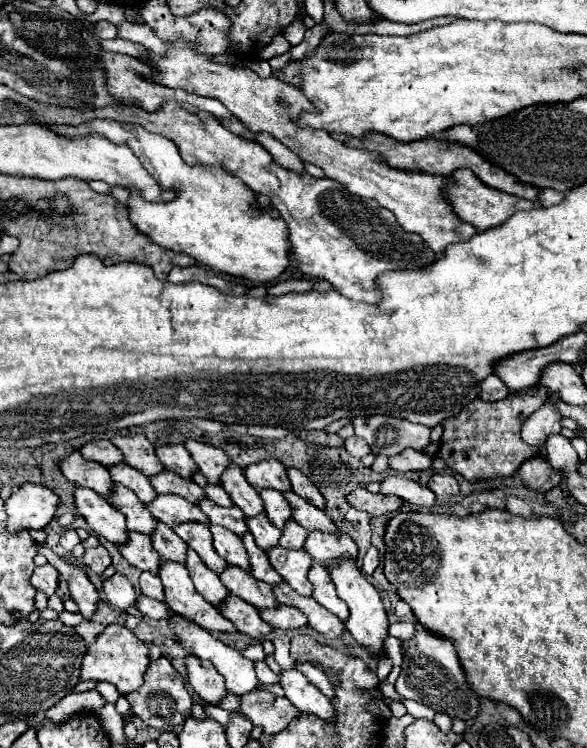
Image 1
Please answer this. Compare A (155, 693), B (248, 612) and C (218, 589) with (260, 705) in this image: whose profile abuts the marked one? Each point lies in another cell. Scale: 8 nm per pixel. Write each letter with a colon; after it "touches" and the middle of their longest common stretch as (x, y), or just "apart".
A: apart
B: apart
C: apart

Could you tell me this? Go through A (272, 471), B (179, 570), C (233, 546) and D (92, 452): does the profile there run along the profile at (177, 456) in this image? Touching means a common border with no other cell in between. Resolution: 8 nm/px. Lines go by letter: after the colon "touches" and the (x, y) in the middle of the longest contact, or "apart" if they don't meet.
A: apart
B: apart
C: apart
D: apart

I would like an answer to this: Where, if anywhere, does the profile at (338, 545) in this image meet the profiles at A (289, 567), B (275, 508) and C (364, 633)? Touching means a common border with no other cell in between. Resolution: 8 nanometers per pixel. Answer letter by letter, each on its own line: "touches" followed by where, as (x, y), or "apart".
A: touches (308, 553)
B: apart
C: touches (340, 556)

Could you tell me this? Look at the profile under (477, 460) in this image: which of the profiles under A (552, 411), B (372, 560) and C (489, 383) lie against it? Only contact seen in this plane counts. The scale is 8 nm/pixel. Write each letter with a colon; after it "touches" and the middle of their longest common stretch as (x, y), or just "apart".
A: touches (523, 425)
B: apart
C: touches (495, 400)

